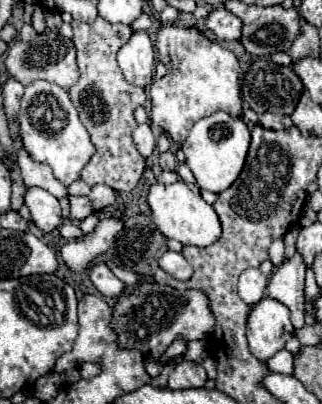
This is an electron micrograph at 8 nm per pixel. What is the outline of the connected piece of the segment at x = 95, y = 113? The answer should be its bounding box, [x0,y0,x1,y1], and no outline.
[68,16,146,192]

